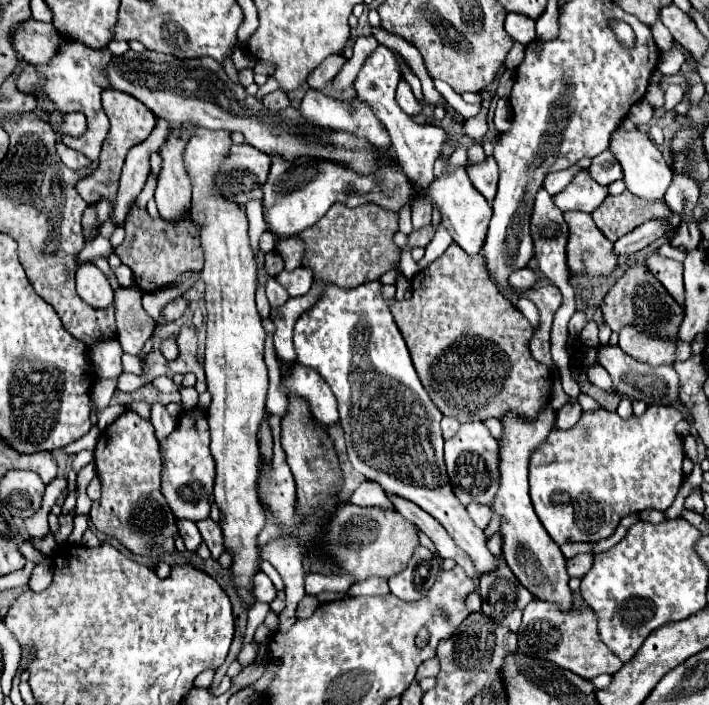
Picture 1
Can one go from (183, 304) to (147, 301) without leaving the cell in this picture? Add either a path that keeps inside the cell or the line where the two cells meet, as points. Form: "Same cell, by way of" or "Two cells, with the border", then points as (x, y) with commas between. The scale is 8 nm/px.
Two cells, with the border (167, 323), (164, 317), (166, 304), (182, 296)

